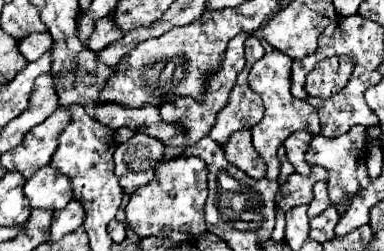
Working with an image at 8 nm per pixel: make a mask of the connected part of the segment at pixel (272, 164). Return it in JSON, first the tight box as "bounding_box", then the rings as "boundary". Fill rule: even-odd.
{"bounding_box":[249,52,319,180],"boundary":[[[269,52],[259,62],[253,64],[249,74],[249,86],[261,94],[265,104],[265,116],[263,120],[253,128],[253,146],[261,154],[261,158],[267,164],[267,178],[277,180],[281,163],[277,156],[277,146],[285,142],[287,136],[291,136],[297,130],[307,130],[309,134],[319,134],[319,118],[315,108],[311,108],[307,102],[297,100],[291,96],[291,58],[287,58],[283,52]]]}

